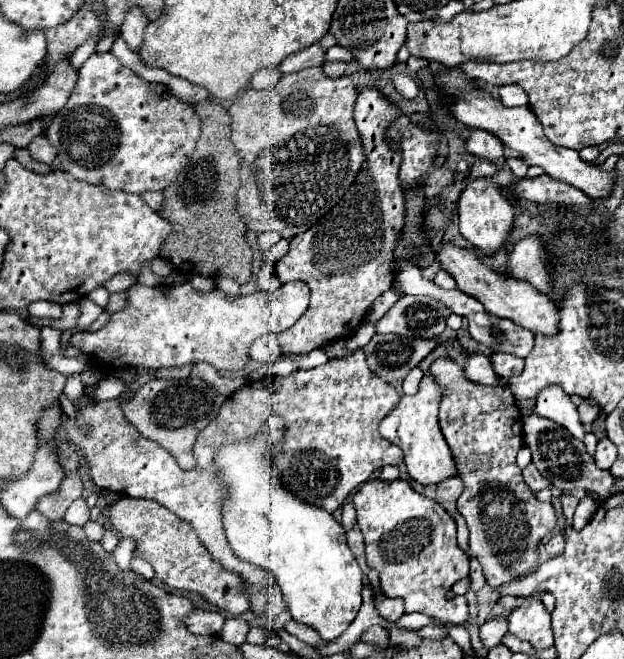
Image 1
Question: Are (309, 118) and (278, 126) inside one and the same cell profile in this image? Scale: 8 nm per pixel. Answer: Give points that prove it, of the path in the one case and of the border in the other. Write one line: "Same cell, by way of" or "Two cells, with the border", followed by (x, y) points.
Same cell, by way of (292, 130)

